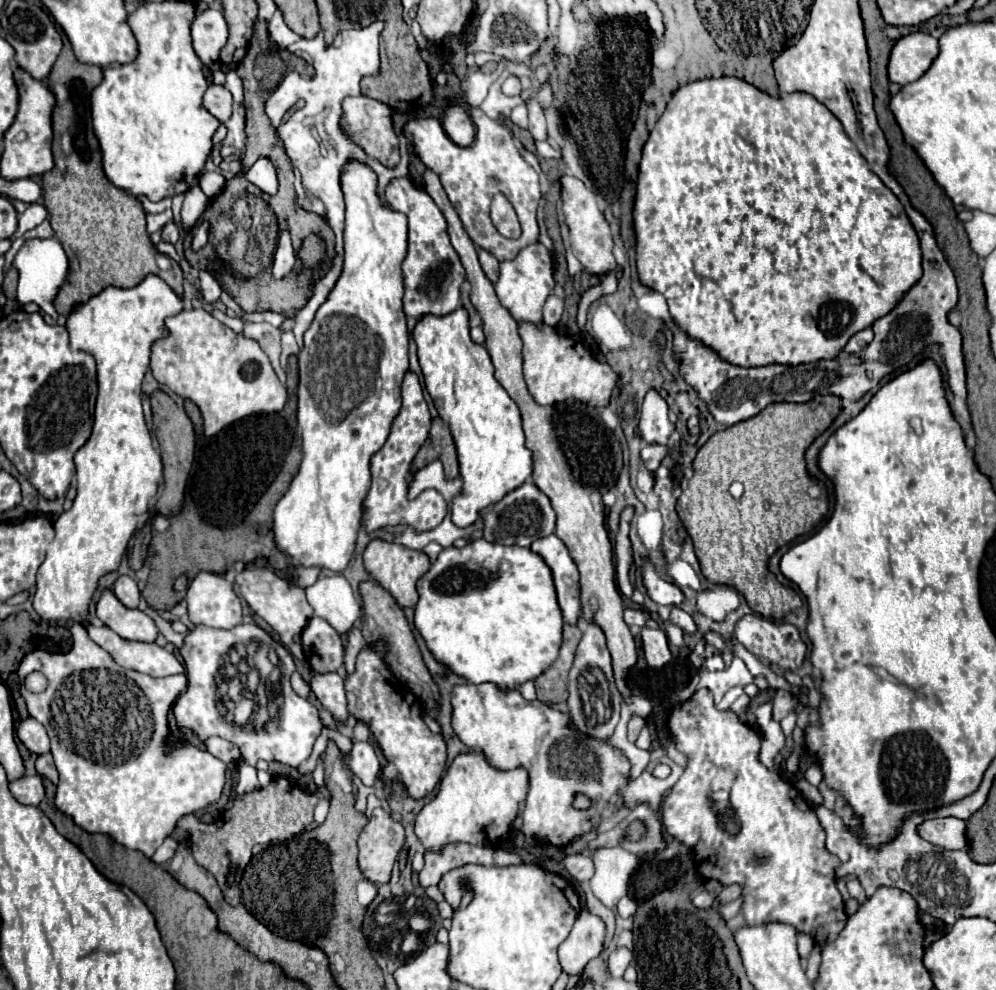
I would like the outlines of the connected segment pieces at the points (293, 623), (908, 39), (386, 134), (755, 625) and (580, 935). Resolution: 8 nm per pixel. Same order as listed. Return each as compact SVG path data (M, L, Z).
M258 560L254 568L244 568L242 572L238 572L236 584L240 586L240 592L248 606L278 632L284 646L288 646L292 642L292 636L300 634L312 618L312 606L306 602L304 590L300 586L294 586L290 580L280 578L272 568L264 564L264 560Z
M914 32L902 36L892 48L892 56L888 64L890 82L904 86L918 80L934 62L938 50L940 50L938 40L930 34Z
M358 96L344 100L344 116L342 116L344 130L364 148L364 152L372 158L378 158L384 166L394 168L400 160L400 148L398 148L398 136L392 128L392 108L380 100Z
M748 614L744 618L738 620L736 628L734 628L734 638L754 656L764 658L770 664L776 664L782 670L798 670L798 666L802 666L804 658L806 658L806 644L800 638L800 632L796 626L782 622L782 624L774 624L766 618L760 618L756 614Z
M582 910L570 936L560 944L560 966L566 974L582 974L586 964L600 956L606 940L606 924L602 918Z

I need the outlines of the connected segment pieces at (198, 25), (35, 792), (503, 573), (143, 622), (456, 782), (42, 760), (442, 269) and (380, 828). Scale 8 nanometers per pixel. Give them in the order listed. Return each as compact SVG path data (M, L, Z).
M202 10L192 24L192 44L204 66L220 70L220 50L228 40L228 26L218 10Z
M24 774L22 778L12 780L12 782L10 782L10 792L12 792L12 796L14 796L20 804L38 806L40 800L44 798L42 780L40 780L40 776L36 776L36 774L34 774L34 776Z
M484 538L464 546L464 548L444 548L440 552L440 556L436 558L436 562L430 566L430 570L418 580L418 594L420 600L414 608L414 626L418 628L418 632L422 634L422 638L426 640L428 648L432 650L432 654L436 656L438 662L446 664L450 670L454 670L456 674L464 676L468 682L480 684L480 682L496 682L504 688L518 688L522 682L526 680L534 680L536 676L540 676L558 656L560 644L562 644L562 612L560 606L556 602L556 590L552 584L552 572L550 568L544 564L544 560L540 560L540 556L536 556L530 548L520 548L520 546L500 546L500 544L490 544Z
M106 588L100 596L96 604L96 616L126 640L140 640L140 642L156 640L158 628L154 620L138 608L126 608L110 588Z
M462 752L450 764L446 778L442 778L436 798L426 802L420 810L416 818L416 836L426 850L440 850L448 842L492 846L498 838L508 836L526 792L528 772L524 768L498 770L482 752Z
M46 752L46 754L40 754L38 760L36 760L36 772L50 778L54 784L58 782L58 772L54 768L54 760L52 760L52 754Z
M392 178L384 194L390 208L408 216L408 256L402 262L404 274L404 312L420 318L422 314L444 316L460 306L460 284L464 280L464 266L450 244L446 220L428 192L416 188L408 178Z
M376 808L358 838L362 874L374 884L386 884L404 842L404 826L392 820L382 808Z

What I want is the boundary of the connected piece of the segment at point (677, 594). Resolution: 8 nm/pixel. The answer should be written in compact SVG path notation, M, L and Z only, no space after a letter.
M644 558L640 570L642 570L642 578L644 578L646 592L648 592L648 596L650 596L656 604L680 606L680 604L684 602L682 590L680 590L676 584L660 578L660 574L658 574L656 564L654 564L652 558Z

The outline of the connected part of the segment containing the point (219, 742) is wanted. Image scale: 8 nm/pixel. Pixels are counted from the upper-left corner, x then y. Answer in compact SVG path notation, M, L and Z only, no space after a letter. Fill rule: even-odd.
M218 736L208 738L204 744L206 744L206 750L208 750L212 756L220 758L222 762L240 762L240 750L238 750L236 744L228 742L228 740L224 740L224 738L218 738Z

